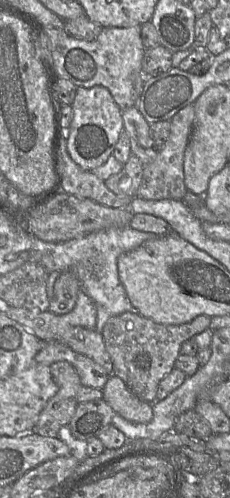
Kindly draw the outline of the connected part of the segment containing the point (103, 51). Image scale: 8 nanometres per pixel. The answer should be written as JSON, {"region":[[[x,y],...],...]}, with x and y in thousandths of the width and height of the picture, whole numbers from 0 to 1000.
{"region":[[[170,46],[183,78],[222,116],[222,131],[257,155],[296,159],[335,175],[461,175],[526,221],[591,213],[600,191],[587,155],[617,147],[630,96],[613,78],[613,50],[557,56],[448,56],[404,82],[300,70],[278,58],[209,56]]]}

